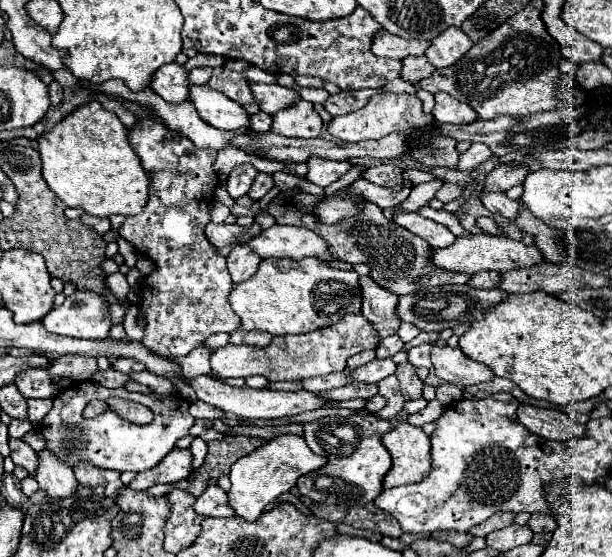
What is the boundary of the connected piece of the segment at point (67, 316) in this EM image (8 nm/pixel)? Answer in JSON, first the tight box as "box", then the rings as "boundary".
{"box":[41,292,111,338],"boundary":[[[73,292],[65,298],[65,302],[51,310],[41,324],[61,336],[73,338],[107,338],[111,328],[109,318],[109,302],[95,296],[93,292]]]}

